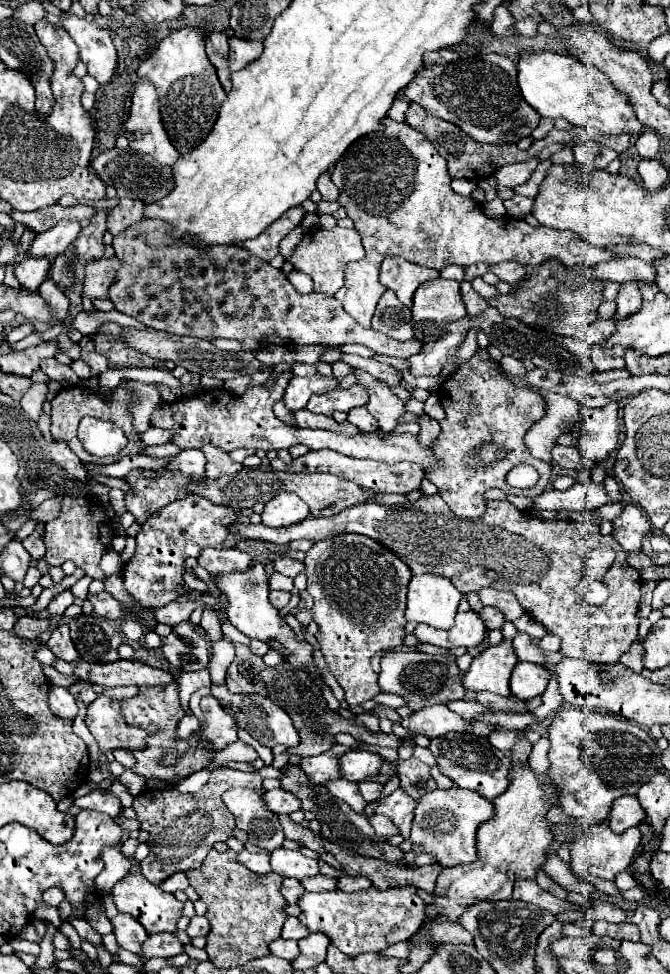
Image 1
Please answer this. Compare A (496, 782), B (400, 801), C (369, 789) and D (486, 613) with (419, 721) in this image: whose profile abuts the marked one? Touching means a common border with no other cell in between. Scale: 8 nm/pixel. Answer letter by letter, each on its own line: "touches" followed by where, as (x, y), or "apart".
A: touches (449, 732)
B: apart
C: apart
D: apart

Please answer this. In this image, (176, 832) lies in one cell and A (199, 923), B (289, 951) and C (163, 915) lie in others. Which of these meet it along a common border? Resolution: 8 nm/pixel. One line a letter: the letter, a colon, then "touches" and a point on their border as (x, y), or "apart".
A: apart
B: apart
C: touches (147, 878)

